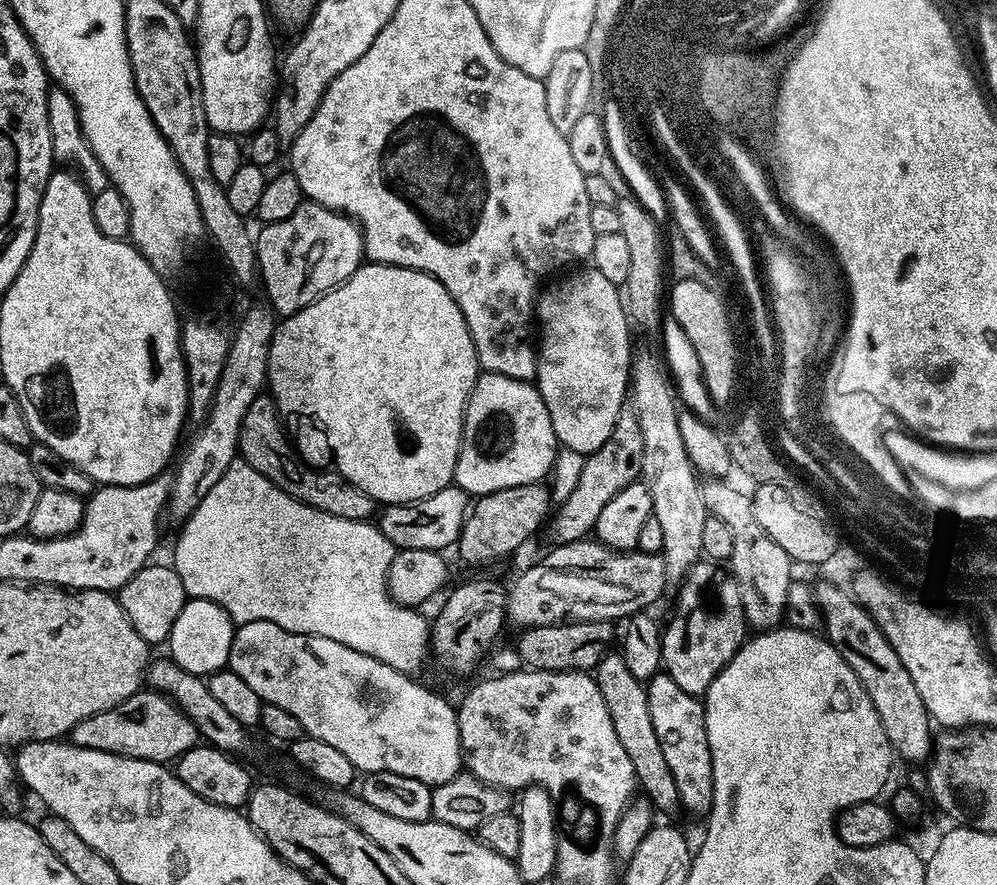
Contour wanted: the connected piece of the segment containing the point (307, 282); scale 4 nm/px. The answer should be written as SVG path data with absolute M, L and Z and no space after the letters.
M302 202L288 220L264 224L255 237L258 276L280 314L297 312L336 288L360 268L365 259L364 236L350 216L321 204Z

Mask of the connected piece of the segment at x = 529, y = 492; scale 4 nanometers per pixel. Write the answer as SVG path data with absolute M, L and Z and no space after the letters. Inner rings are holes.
M543 483L507 487L506 490L479 497L465 515L456 550L470 564L482 564L502 558L516 551L543 521L547 521L551 508L551 491Z

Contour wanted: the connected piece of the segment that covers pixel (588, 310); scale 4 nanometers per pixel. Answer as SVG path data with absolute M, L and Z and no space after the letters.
M584 270L573 271L576 272L573 276L539 293L536 302L538 355L534 383L542 402L546 402L550 426L554 426L557 441L586 457L598 450L606 438L610 438L610 430L614 430L614 422L618 422L620 409L625 407L630 392L630 361L634 351L628 341L630 320L626 315L621 289L594 270L580 271Z

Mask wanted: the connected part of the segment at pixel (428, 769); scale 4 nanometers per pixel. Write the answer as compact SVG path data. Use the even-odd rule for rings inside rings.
M250 621L236 628L228 667L242 682L247 682L265 704L290 710L309 737L321 739L346 754L357 773L406 774L406 778L418 778L418 782L435 786L450 782L462 772L456 708L426 685L412 680L416 678L409 673L399 672L370 654L350 650L350 646L334 642L334 638L287 632L270 621Z

